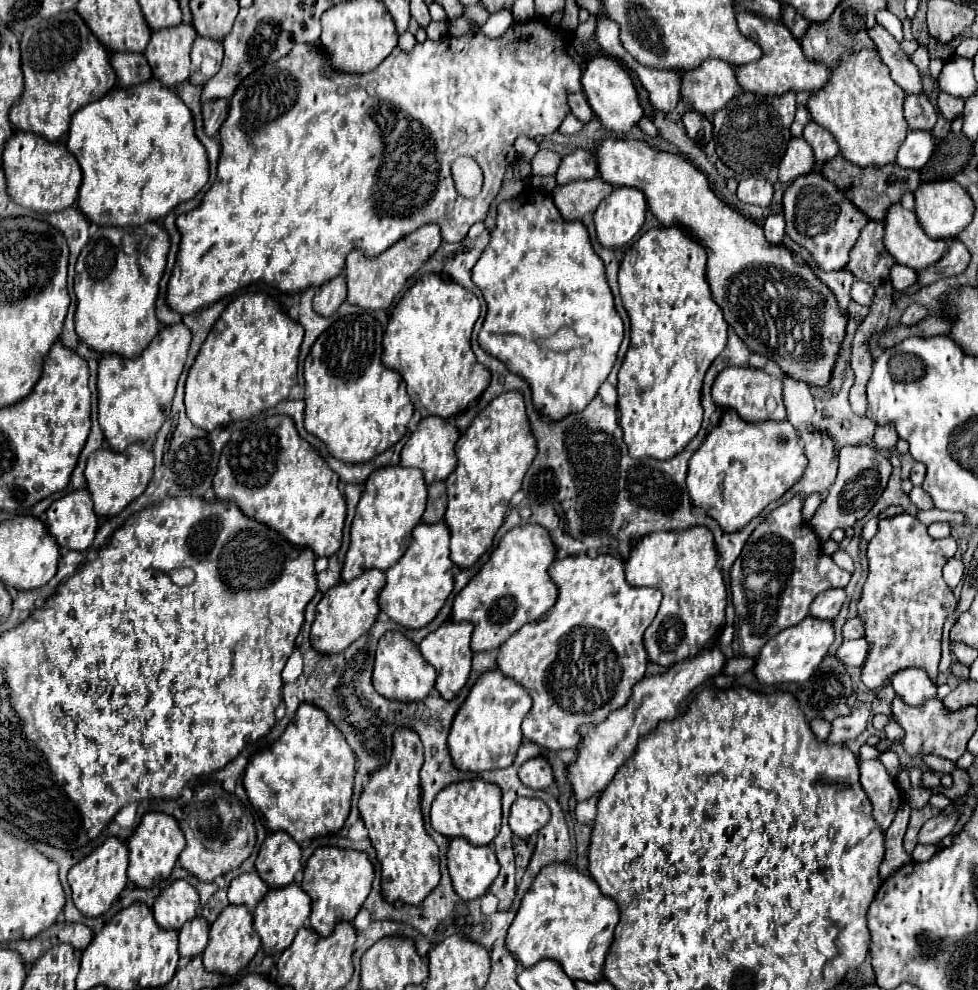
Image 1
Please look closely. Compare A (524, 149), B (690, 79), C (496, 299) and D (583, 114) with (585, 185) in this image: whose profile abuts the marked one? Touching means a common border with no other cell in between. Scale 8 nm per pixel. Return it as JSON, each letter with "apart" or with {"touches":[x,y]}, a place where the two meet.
{"A":"apart","B":"apart","C":{"touches":[561,213]},"D":"apart"}

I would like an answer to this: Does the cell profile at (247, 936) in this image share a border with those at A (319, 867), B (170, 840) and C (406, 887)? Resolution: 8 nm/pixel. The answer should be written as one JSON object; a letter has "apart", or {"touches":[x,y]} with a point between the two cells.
{"A":"apart","B":"apart","C":"apart"}

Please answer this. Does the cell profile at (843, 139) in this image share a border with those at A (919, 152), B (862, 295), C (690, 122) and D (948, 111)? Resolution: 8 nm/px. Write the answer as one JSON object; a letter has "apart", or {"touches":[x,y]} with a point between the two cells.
{"A":{"touches":[898,145]},"B":"apart","C":"apart","D":"apart"}

